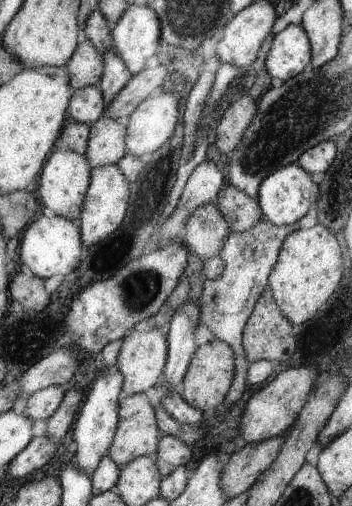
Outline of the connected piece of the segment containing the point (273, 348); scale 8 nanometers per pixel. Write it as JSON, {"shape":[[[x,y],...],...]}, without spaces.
{"shape":[[[267,287],[255,303],[243,331],[243,346],[249,363],[260,360],[280,361],[280,363],[288,361],[296,351],[296,337],[290,333],[292,333],[290,320],[284,317],[273,298],[272,290]]]}

